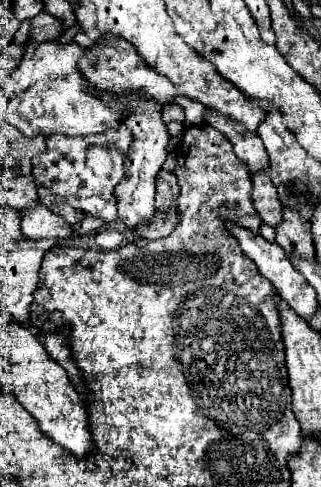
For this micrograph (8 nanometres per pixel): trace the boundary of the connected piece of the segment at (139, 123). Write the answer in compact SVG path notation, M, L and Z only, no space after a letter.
M131 94L131 116L125 118L125 124L133 130L133 144L127 152L125 160L125 178L115 188L119 218L127 228L135 228L143 220L153 218L155 208L155 176L161 170L165 158L167 158L167 144L169 144L169 132L163 126L159 106L155 102L149 102L141 94Z

